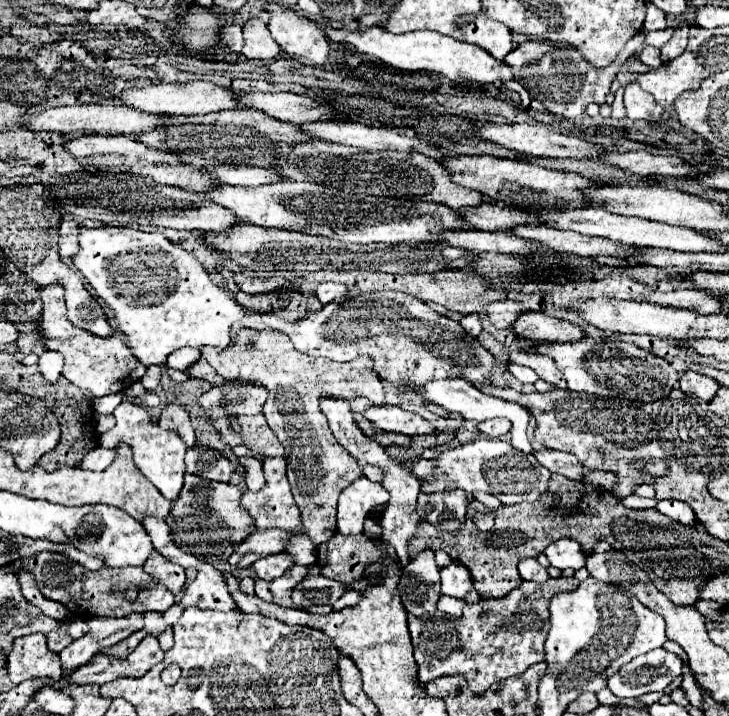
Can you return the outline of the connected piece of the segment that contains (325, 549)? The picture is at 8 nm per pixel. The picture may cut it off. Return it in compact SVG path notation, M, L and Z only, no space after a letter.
M336 533L330 541L316 547L316 563L322 569L324 577L336 579L344 585L352 585L354 581L364 577L368 565L378 561L390 561L374 539L360 535L344 537Z

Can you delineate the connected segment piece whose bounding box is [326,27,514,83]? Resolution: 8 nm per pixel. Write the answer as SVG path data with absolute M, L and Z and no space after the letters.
M372 27L368 31L334 31L334 29L326 29L328 39L336 41L336 43L350 43L358 53L368 53L368 55L376 55L378 59L382 59L386 65L394 67L399 71L418 72L418 71L436 71L448 79L470 79L470 81L478 81L478 83L504 83L504 81L512 81L512 69L504 63L498 61L496 57L492 57L486 49L466 43L466 41L458 41L454 37L448 35L440 35L434 31L414 31L414 33L404 33L404 35L394 35L388 33L384 29Z

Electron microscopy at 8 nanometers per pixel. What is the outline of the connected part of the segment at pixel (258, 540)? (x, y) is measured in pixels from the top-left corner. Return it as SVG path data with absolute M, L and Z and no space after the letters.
M280 529L258 530L252 533L246 541L242 541L236 551L228 557L228 563L232 567L250 567L254 561L282 553L290 541L290 533Z

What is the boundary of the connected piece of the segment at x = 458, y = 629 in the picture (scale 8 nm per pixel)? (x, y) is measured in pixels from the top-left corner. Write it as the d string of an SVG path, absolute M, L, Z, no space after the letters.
M574 577L548 579L540 585L534 581L522 581L500 599L466 603L460 617L450 617L440 611L428 617L414 617L408 613L408 629L412 635L420 683L426 685L444 675L462 675L472 693L484 693L492 683L524 673L524 669L544 659L544 641L550 629L550 599L558 593L576 589L578 581Z

